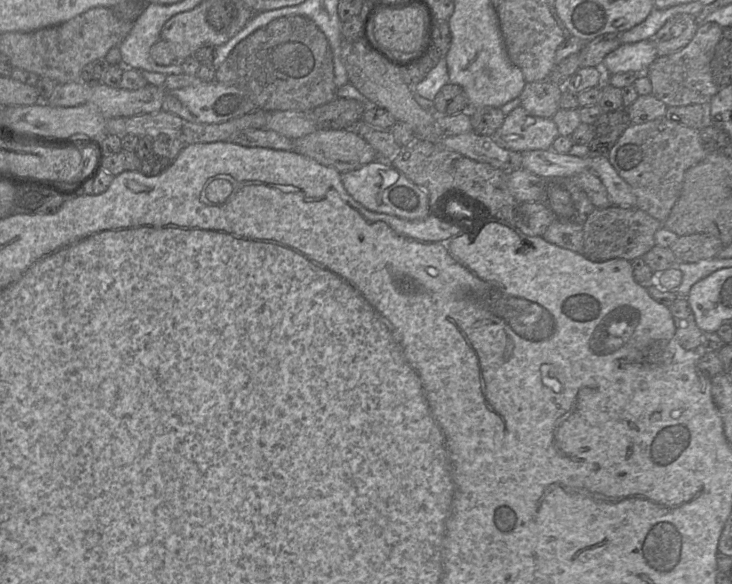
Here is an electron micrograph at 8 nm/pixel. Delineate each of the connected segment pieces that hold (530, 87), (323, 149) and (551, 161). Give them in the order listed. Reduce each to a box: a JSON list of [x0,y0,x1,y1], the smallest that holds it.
[[520,80,564,118],[293,129,378,173],[522,149,590,179]]

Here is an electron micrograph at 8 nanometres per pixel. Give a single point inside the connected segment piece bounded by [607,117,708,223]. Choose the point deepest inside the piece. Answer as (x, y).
(653, 157)

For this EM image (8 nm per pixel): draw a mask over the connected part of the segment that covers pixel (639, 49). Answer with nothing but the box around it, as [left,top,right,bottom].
[601,40,657,75]

